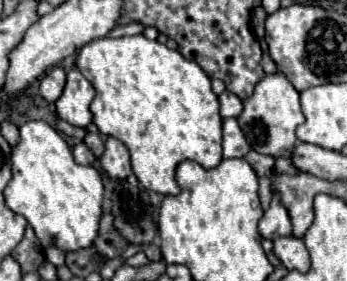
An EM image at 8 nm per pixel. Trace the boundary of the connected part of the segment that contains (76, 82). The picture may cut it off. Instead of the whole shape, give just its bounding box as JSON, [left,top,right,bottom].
[56,66,94,128]

